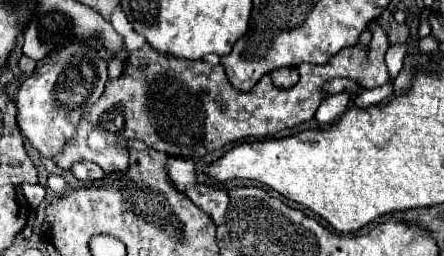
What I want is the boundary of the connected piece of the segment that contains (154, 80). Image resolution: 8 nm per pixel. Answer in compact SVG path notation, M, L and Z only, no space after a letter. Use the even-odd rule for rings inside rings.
M372 21L368 29L372 31L372 41L368 45L358 43L354 47L342 49L326 65L302 63L300 81L294 87L278 89L270 77L264 75L252 91L238 93L238 97L228 83L222 65L210 67L202 61L186 59L172 61L172 57L154 51L150 45L144 45L138 51L130 51L124 73L118 79L106 83L102 97L94 103L94 107L86 109L78 127L78 135L64 147L58 157L54 157L54 163L58 163L58 167L64 171L70 171L78 161L92 161L106 173L124 175L130 167L130 139L144 141L146 145L174 157L196 159L202 157L202 151L210 153L246 137L264 139L282 129L292 129L314 117L318 105L326 97L324 83L334 77L358 81L364 89L382 87L390 81L384 63L384 53L390 47L388 35L378 21ZM228 93L234 93L236 101L232 101Z

